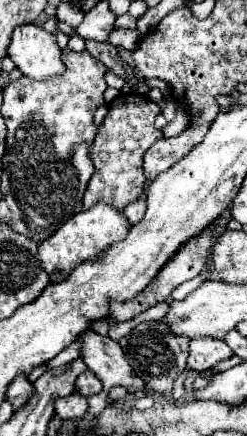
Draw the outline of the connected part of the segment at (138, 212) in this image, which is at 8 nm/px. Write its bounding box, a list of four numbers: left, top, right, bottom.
[123,195,147,225]

